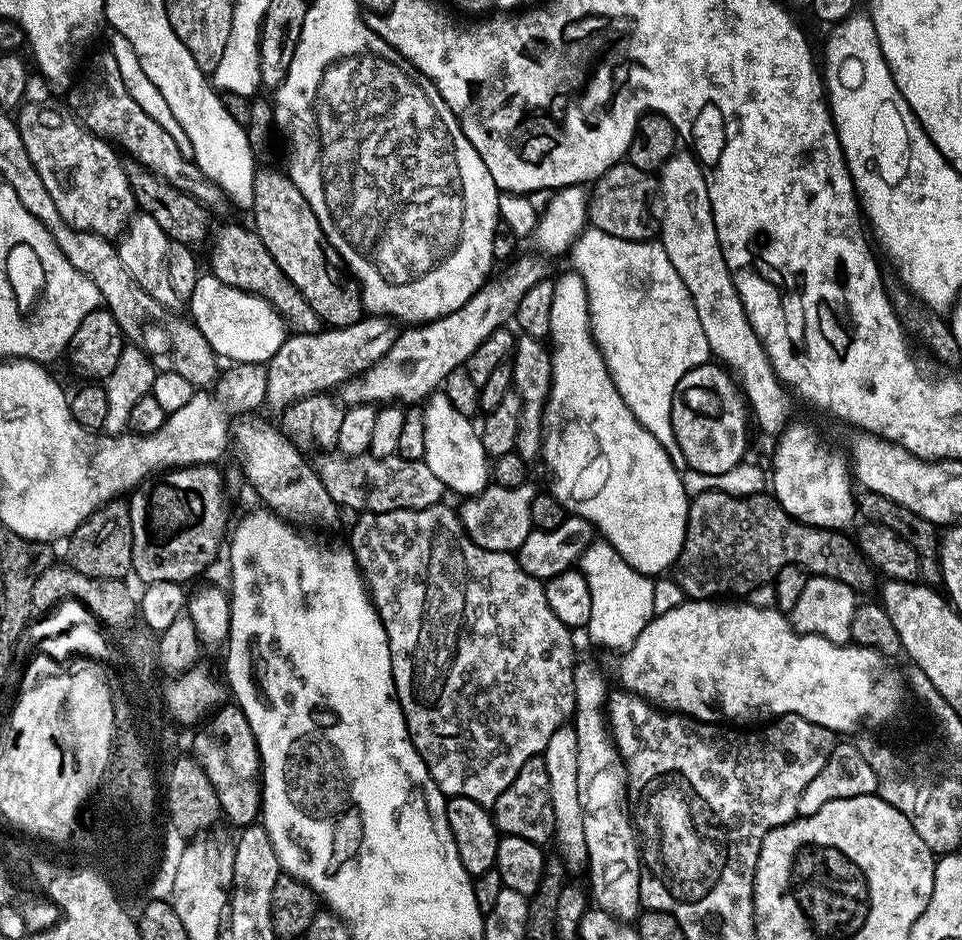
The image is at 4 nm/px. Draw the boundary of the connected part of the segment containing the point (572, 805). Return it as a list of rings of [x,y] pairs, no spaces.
[[[565,726],[550,734],[550,742],[542,753],[546,774],[550,774],[550,798],[554,806],[554,844],[560,847],[563,867],[583,869],[588,862],[586,830],[582,826],[582,802],[578,802],[578,734],[575,727]]]

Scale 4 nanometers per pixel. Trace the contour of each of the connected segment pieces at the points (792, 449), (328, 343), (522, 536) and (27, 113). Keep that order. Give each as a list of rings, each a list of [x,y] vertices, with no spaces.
[[[789,423],[783,432],[779,433],[776,453],[772,456],[772,470],[770,468],[770,492],[776,501],[786,510],[788,516],[799,520],[801,524],[809,524],[815,528],[830,528],[833,530],[848,530],[852,519],[858,516],[858,500],[852,496],[853,481],[850,479],[850,464],[836,452],[816,444],[816,436],[804,424]]]
[[[372,314],[361,317],[353,326],[287,335],[278,352],[266,364],[265,409],[280,416],[289,405],[303,397],[319,395],[347,383],[377,364],[389,352],[399,333],[391,319]]]
[[[529,482],[522,486],[498,486],[489,483],[477,496],[467,497],[461,503],[464,505],[459,505],[458,508],[460,522],[466,534],[478,546],[491,552],[515,553],[534,530],[530,522],[530,502],[534,502],[538,491],[534,484]]]
[[[25,103],[14,116],[22,134],[22,146],[26,146],[34,170],[38,170],[46,191],[54,198],[58,214],[62,214],[70,227],[99,236],[119,237],[137,211],[124,169],[125,161],[120,160],[121,153],[103,136],[96,136],[75,116],[64,112]]]

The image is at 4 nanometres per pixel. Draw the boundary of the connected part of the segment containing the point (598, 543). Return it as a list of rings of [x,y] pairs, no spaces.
[[[603,538],[593,539],[584,549],[578,561],[578,570],[590,586],[590,618],[586,625],[586,633],[588,632],[594,643],[601,644],[604,648],[613,648],[616,654],[623,653],[635,642],[638,634],[646,630],[646,626],[657,611],[653,577],[643,576],[638,570],[634,570],[634,566],[630,566],[630,562],[626,562],[626,558],[622,558],[622,554],[618,554],[618,550],[614,550],[614,546],[610,546]]]

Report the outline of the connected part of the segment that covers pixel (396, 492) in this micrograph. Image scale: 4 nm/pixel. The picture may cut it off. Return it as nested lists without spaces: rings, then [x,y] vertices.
[[[332,450],[320,454],[314,460],[314,467],[320,475],[326,494],[334,498],[341,509],[353,508],[353,513],[389,512],[390,510],[422,510],[434,506],[445,499],[446,489],[442,478],[434,475],[434,470],[426,466],[423,460],[404,460],[398,454],[378,458],[371,454],[346,456]]]

